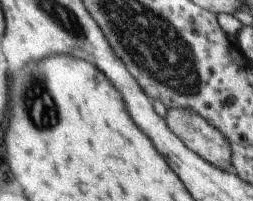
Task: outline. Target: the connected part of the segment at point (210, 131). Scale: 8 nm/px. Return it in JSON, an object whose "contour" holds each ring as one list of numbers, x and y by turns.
{"contour":[[169,108,163,120,191,152,215,168,234,172,229,140,202,116,187,108]]}

